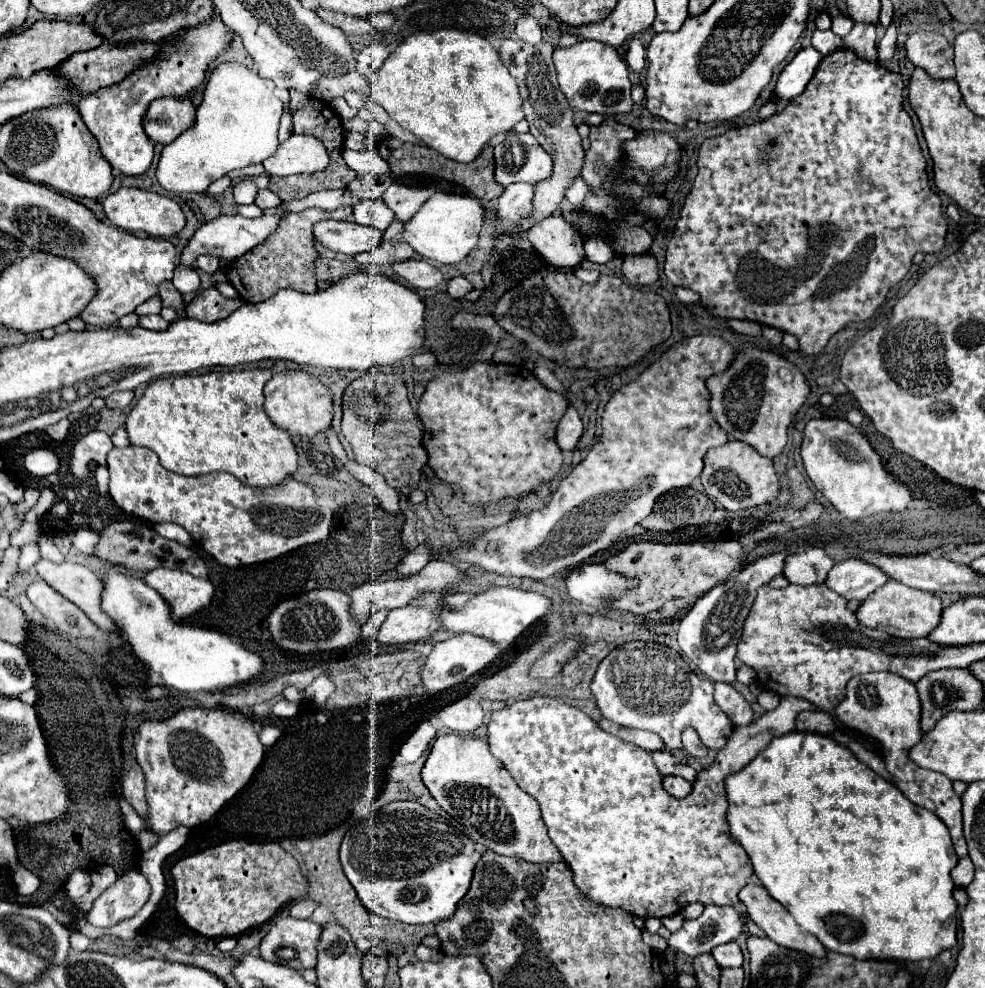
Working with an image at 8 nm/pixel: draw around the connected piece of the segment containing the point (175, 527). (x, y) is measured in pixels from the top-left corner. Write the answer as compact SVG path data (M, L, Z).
M167 522L167 524L155 524L153 528L155 528L155 532L159 532L163 538L177 540L177 542L183 544L183 546L191 546L191 544L193 544L193 538L191 538L179 524Z

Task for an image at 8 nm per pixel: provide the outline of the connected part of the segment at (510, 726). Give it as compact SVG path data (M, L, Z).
M549 696L517 700L493 712L489 720L489 746L491 754L509 770L519 788L539 802L549 838L573 872L575 888L589 902L601 908L617 908L643 920L667 918L691 902L735 908L741 904L737 892L747 884L753 868L745 850L729 838L723 780L727 774L745 768L771 738L791 732L795 728L795 716L801 710L813 710L813 704L795 696L783 696L775 710L765 712L749 726L737 726L727 746L717 752L715 762L697 774L693 790L685 798L675 798L663 790L661 774L651 760L651 752L603 732L587 714Z

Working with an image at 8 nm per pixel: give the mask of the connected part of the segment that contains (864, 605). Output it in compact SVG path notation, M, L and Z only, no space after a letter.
M889 580L883 588L875 590L865 602L861 602L855 614L857 614L857 622L863 624L865 628L881 630L889 636L909 640L909 638L925 638L933 628L937 628L941 612L943 608L939 596Z

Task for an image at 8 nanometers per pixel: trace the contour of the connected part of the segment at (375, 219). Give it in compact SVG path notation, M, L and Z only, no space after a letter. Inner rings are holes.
M361 200L353 206L353 218L357 224L373 226L383 232L395 220L395 214L383 204L383 200Z

